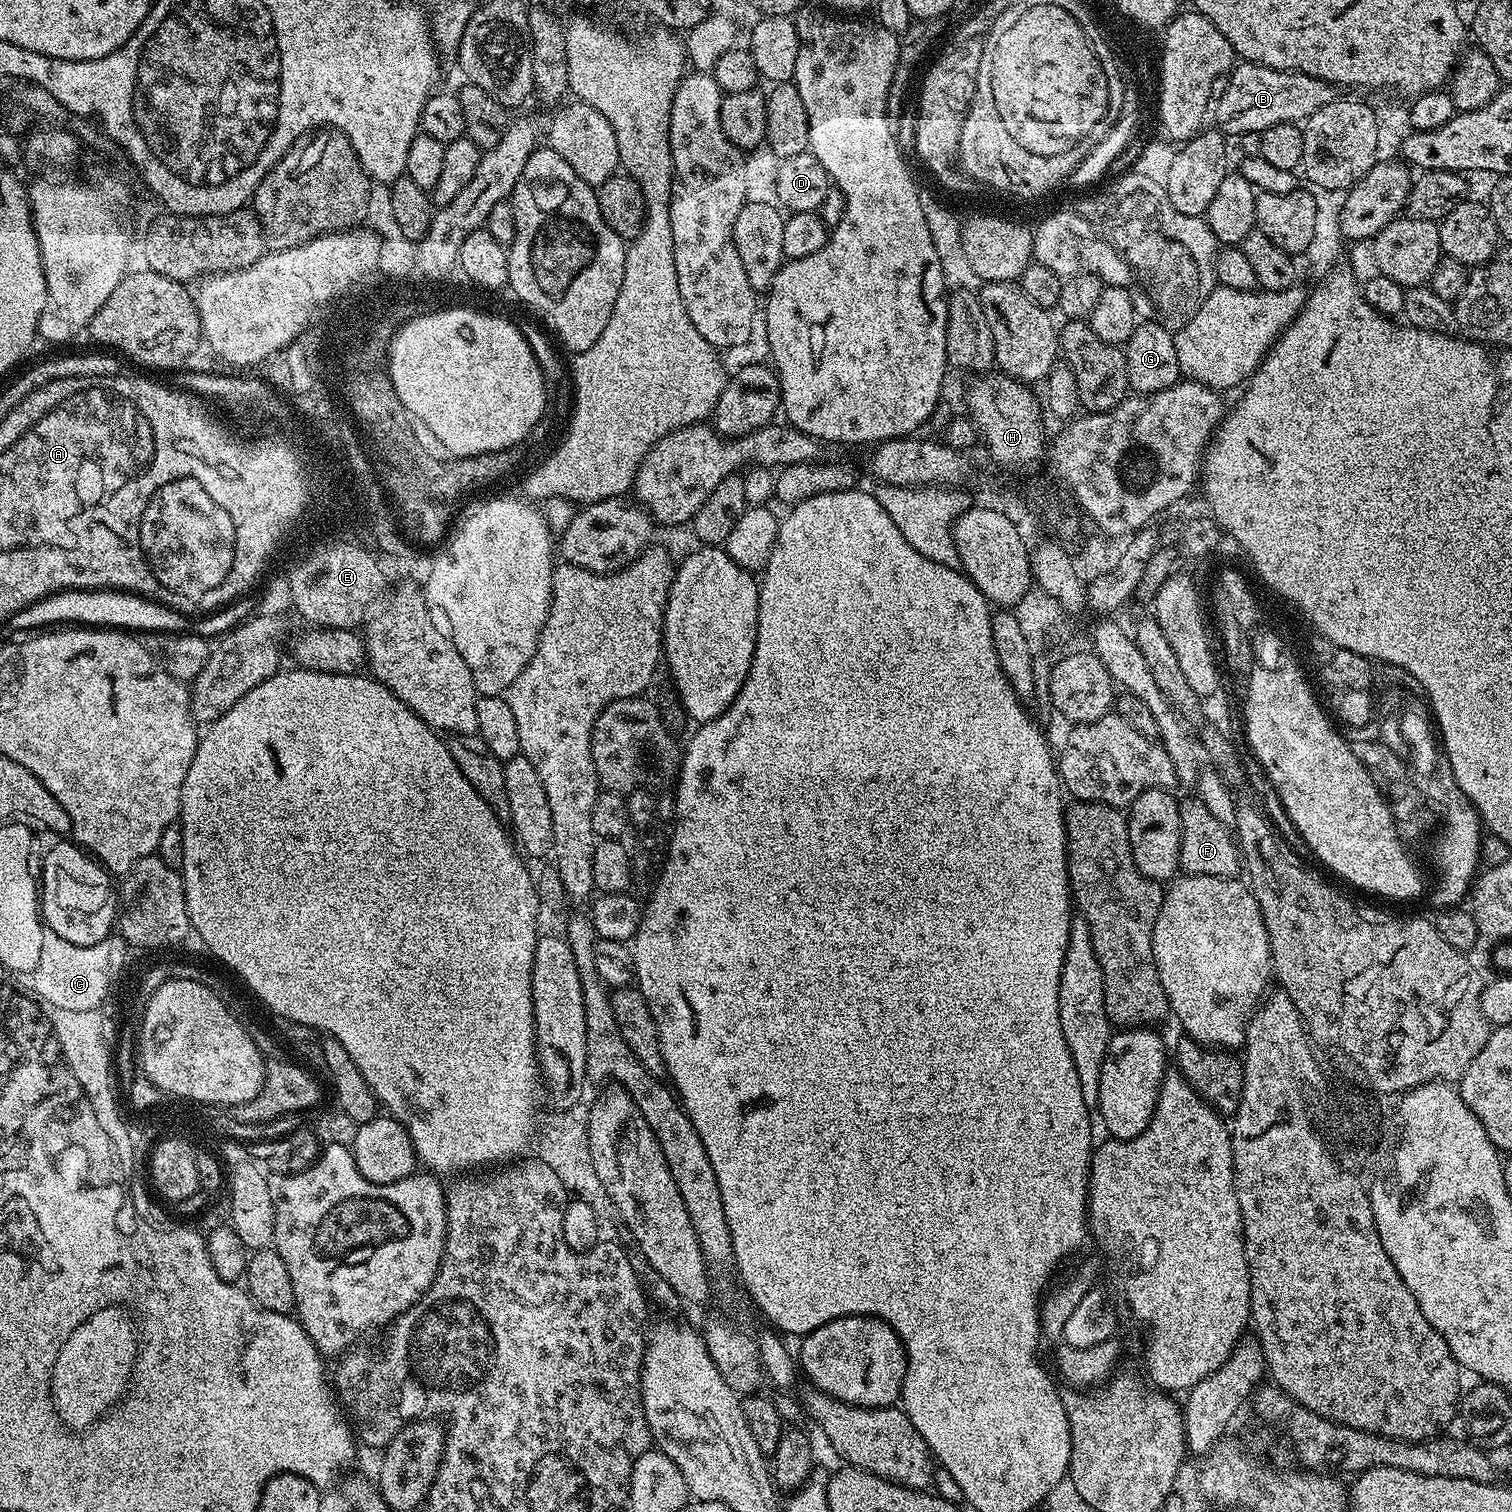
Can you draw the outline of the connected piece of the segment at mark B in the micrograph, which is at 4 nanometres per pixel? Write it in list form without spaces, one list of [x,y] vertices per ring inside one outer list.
[[[1248,61],[1237,63],[1229,75],[1230,85],[1224,95],[1217,99],[1214,116],[1216,112],[1217,125],[1225,135],[1232,138],[1238,138],[1244,133],[1262,133],[1274,125],[1303,123],[1340,94],[1335,85],[1312,75],[1274,70],[1273,67]]]

